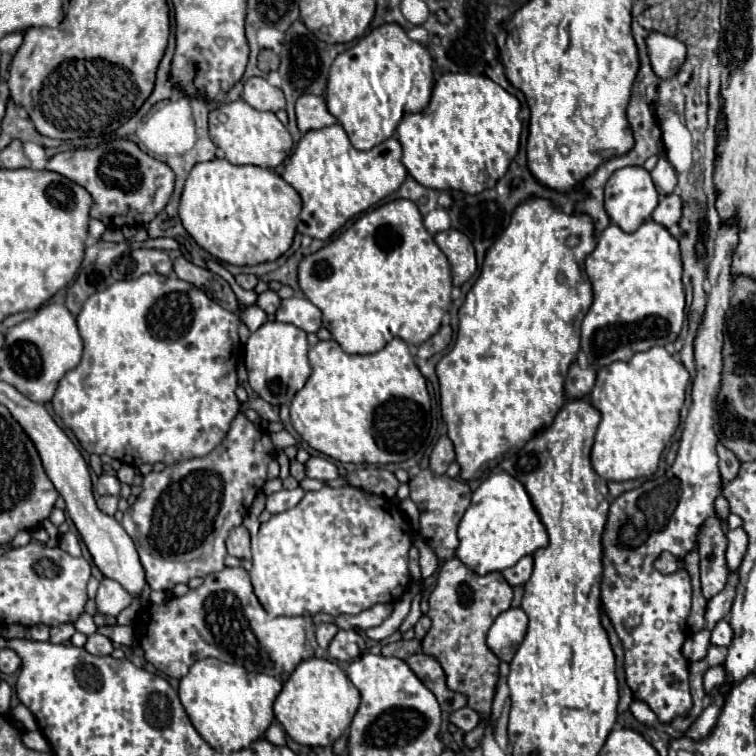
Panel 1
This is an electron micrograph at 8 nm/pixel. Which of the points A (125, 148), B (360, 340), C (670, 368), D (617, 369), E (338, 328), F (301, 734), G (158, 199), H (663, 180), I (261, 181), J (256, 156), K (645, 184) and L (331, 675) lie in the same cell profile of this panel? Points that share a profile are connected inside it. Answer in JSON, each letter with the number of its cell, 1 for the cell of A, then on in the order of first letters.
{"A":1,"B":2,"C":3,"D":3,"E":2,"F":4,"G":1,"H":5,"I":6,"J":7,"K":8,"L":4}

